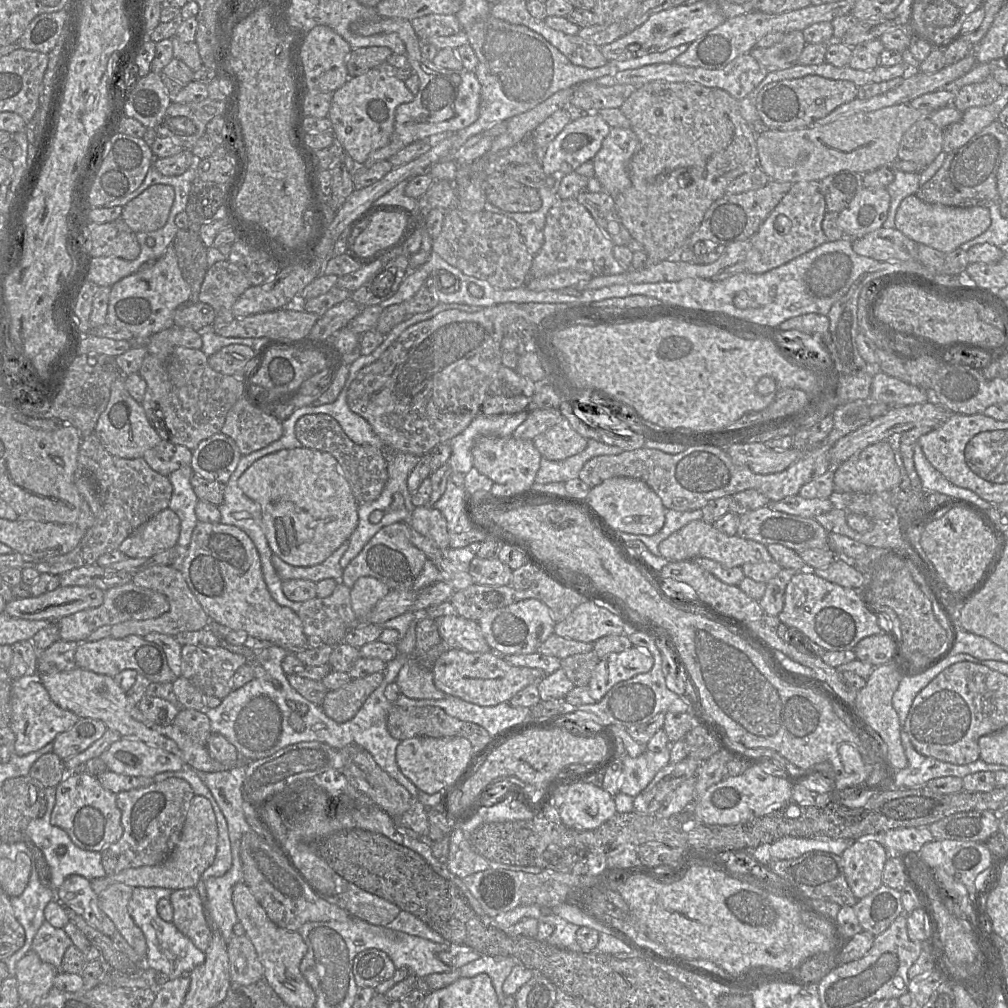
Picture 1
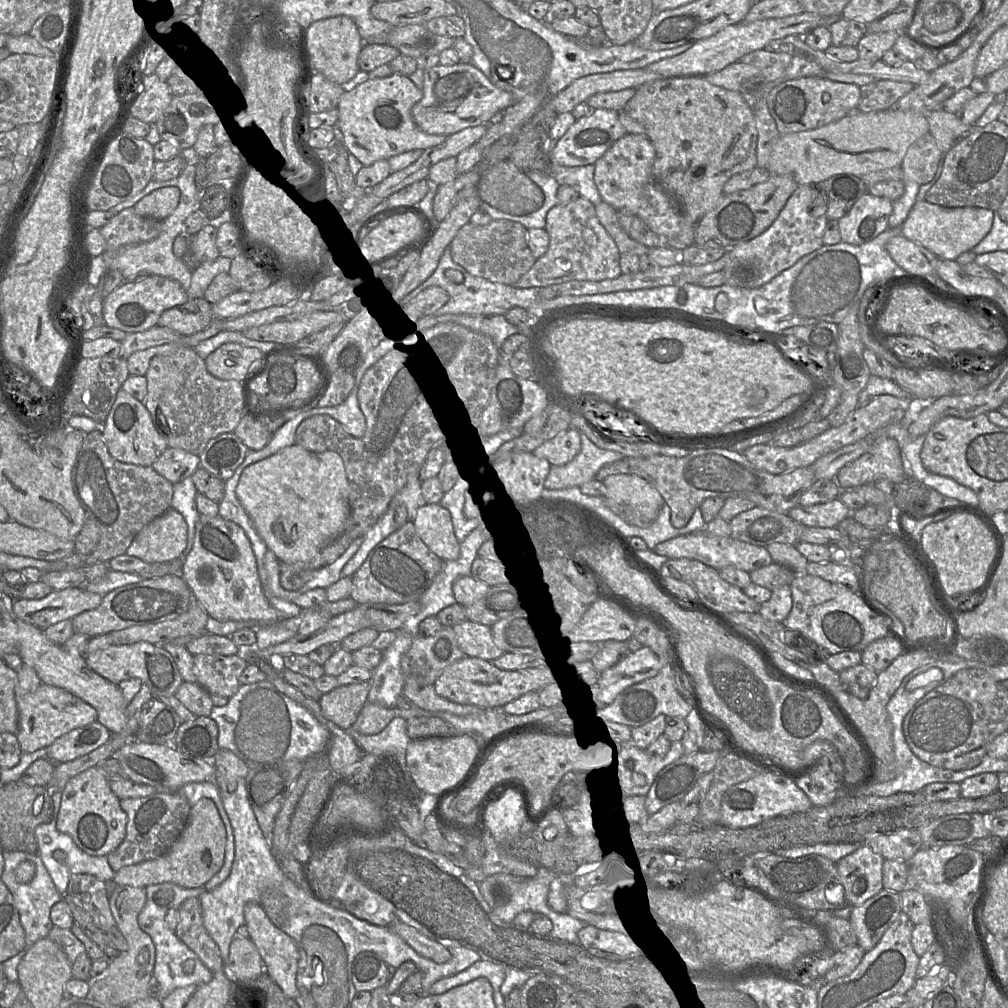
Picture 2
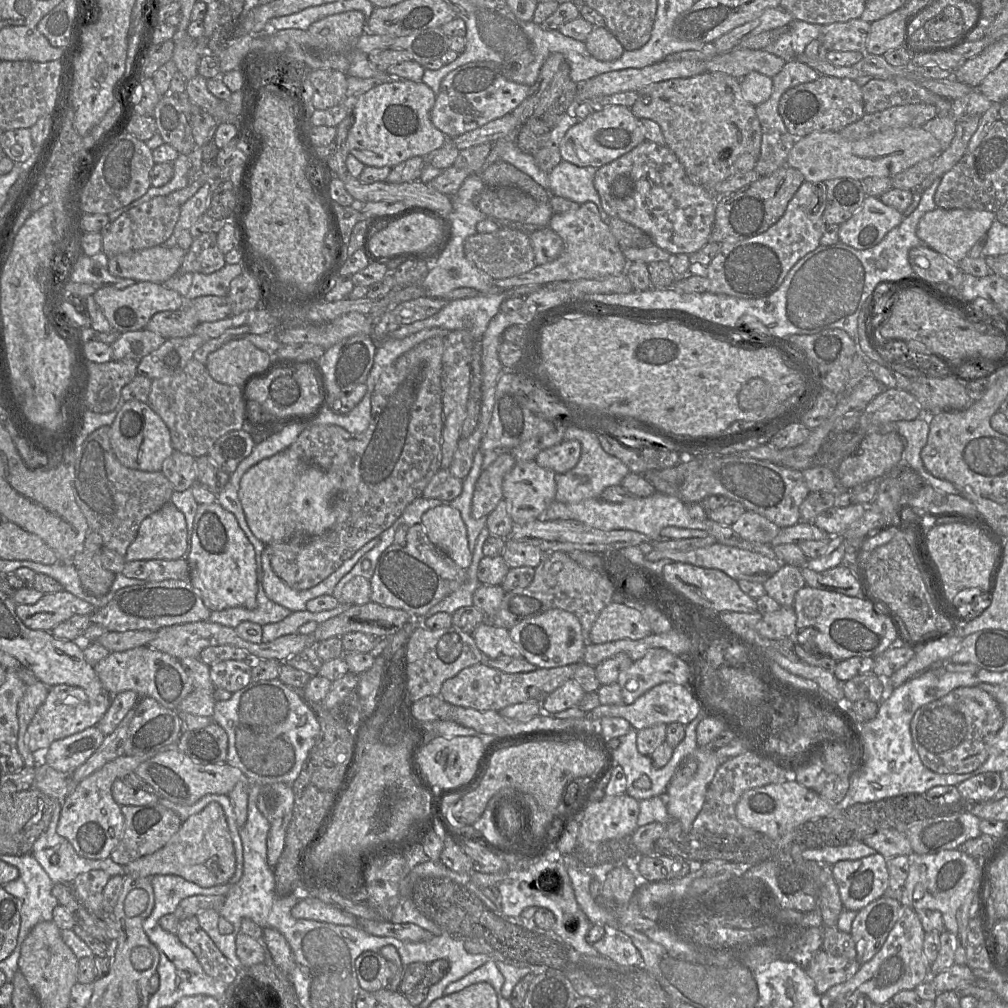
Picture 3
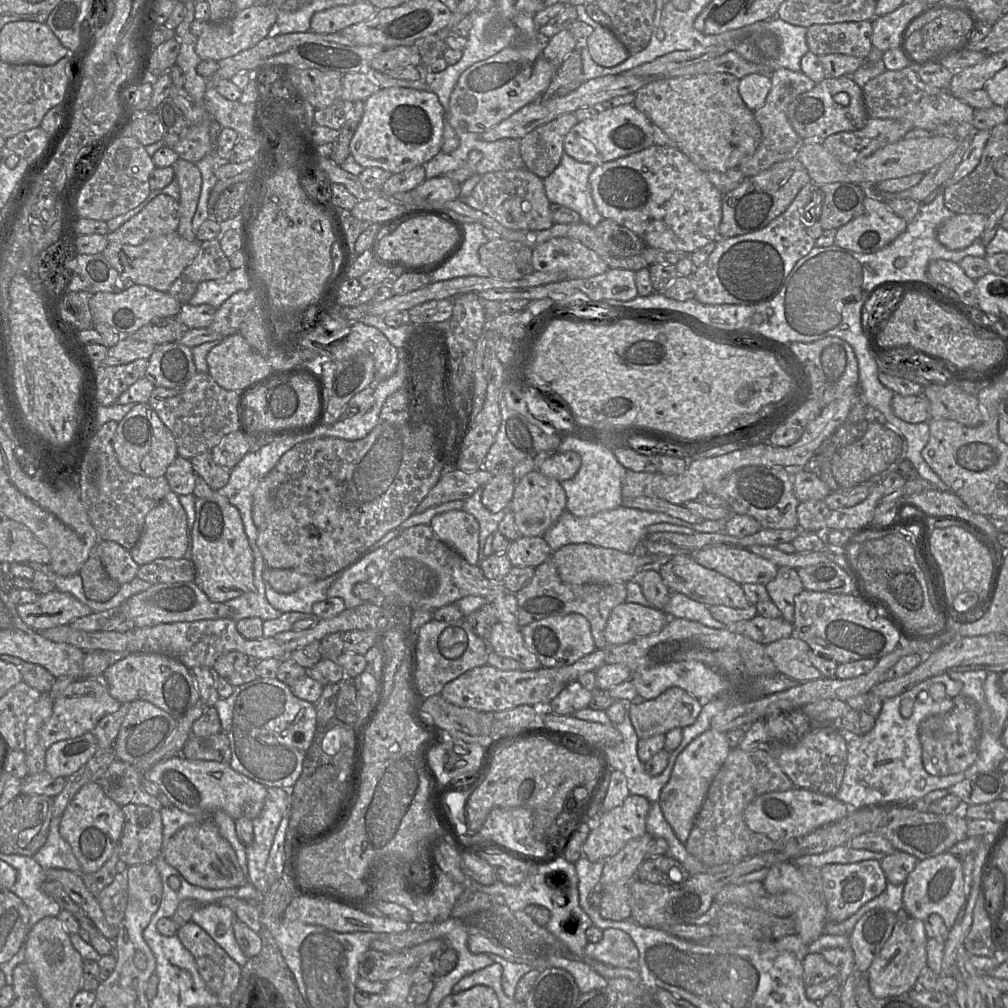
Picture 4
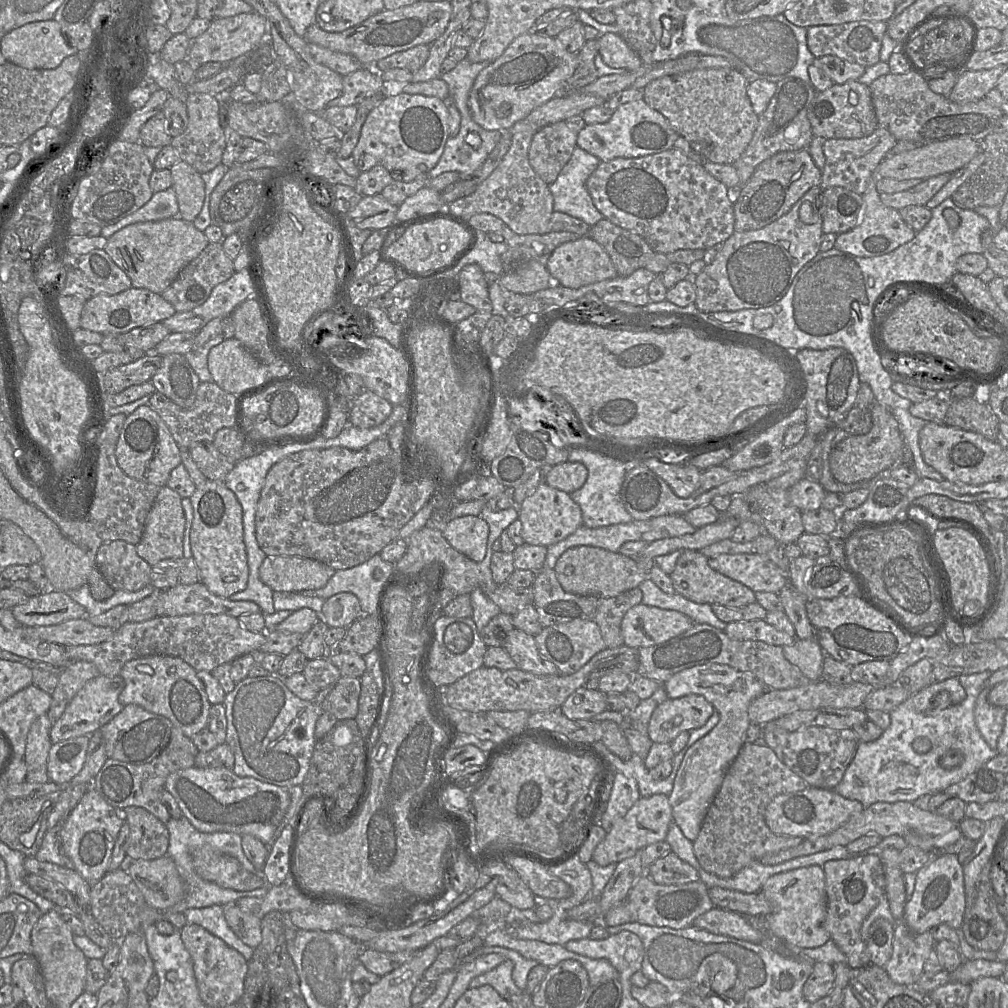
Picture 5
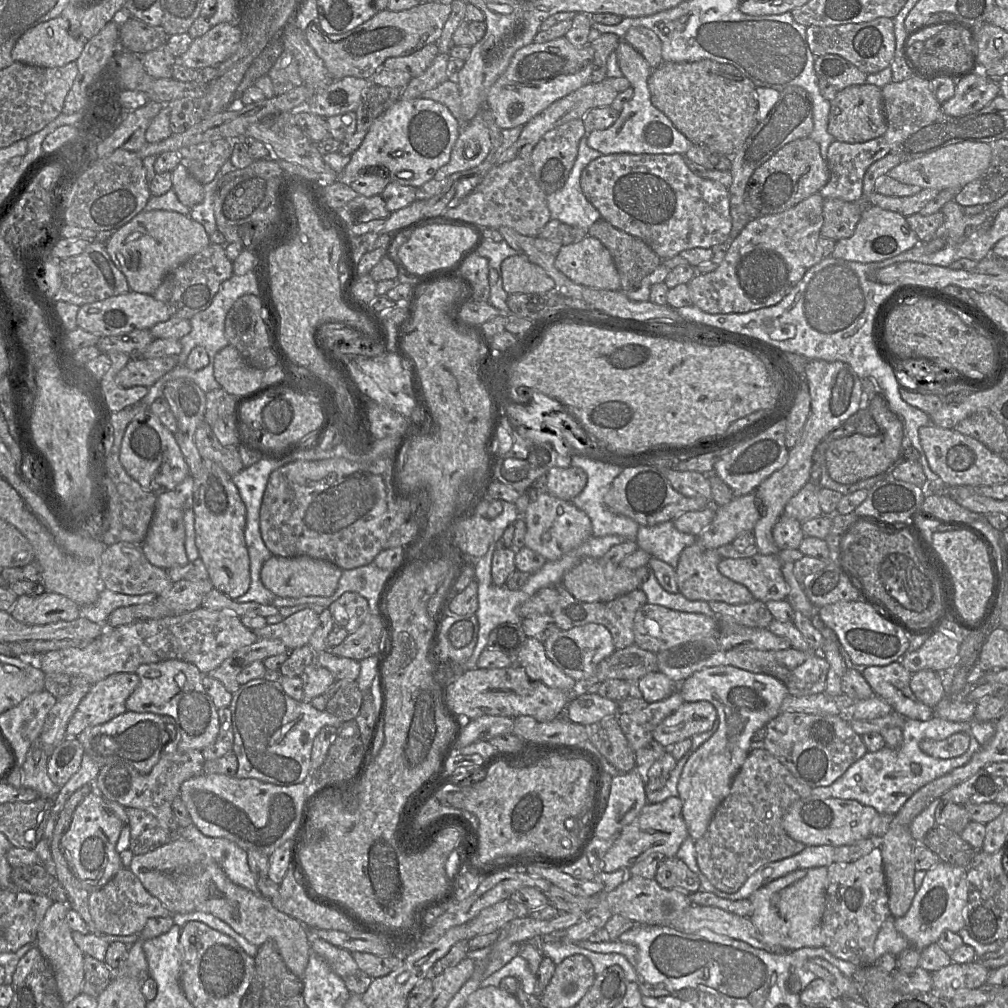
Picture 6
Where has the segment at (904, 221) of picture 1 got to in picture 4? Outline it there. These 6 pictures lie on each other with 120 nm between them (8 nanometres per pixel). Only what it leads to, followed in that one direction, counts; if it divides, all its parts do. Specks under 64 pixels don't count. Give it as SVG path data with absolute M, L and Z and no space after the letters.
M955 214L939 226L936 237L949 250L963 250L981 238L986 223L982 214Z

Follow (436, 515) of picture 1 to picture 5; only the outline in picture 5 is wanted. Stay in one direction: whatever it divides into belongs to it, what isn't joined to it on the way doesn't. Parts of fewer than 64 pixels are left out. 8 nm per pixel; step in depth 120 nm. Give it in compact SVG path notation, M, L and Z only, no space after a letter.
M465 515L445 521L441 532L454 549L472 561L479 563L484 559L489 526L480 516Z

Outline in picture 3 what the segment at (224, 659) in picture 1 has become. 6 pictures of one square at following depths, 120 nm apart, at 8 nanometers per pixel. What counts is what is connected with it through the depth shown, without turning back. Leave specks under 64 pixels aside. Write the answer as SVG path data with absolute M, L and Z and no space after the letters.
M225 660L210 666L210 678L215 688L234 693L251 682L252 661Z

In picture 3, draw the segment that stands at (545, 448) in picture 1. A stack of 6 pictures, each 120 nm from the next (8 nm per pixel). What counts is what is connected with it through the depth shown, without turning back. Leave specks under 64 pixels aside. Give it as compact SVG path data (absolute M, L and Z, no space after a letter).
M568 440L542 450L535 461L539 466L549 468L556 474L563 474L576 466L580 456L580 442Z

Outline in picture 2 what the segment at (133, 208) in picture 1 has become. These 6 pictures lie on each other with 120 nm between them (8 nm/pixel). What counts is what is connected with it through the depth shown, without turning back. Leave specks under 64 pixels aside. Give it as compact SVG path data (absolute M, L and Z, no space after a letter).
M176 186L158 188L134 205L136 214L156 220L165 220L176 209L181 192Z

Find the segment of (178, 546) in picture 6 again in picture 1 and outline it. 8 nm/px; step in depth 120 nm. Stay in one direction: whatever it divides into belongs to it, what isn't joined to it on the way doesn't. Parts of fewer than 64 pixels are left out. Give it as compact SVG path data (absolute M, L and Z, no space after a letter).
M167 508L138 527L119 546L128 558L149 558L178 544L180 519Z

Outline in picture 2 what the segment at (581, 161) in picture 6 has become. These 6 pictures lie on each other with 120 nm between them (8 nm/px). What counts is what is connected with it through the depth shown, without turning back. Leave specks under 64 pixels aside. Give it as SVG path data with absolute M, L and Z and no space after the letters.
M551 163L551 175L559 185L574 188L580 197L586 198L594 205L603 201L594 182L595 165L577 167L561 166Z

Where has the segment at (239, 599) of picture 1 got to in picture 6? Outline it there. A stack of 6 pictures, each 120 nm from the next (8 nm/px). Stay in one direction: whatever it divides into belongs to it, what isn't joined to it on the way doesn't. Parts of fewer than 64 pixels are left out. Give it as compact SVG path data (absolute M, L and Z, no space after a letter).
M202 459L202 467L194 476L192 509L194 512L195 543L213 589L231 599L244 595L249 589L249 556L244 540L246 508L239 491L220 466Z

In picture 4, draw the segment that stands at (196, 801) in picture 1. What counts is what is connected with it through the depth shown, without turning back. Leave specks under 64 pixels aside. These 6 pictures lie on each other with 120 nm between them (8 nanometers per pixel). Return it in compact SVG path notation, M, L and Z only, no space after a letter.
M213 820L187 825L179 829L163 847L161 855L165 862L175 868L187 882L205 889L223 889L243 886L248 882L242 871L236 852L222 837Z

